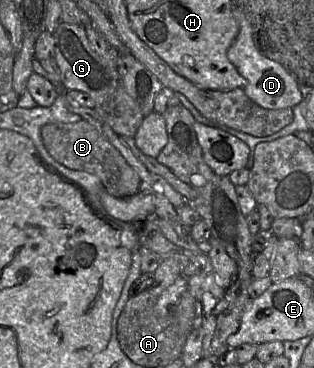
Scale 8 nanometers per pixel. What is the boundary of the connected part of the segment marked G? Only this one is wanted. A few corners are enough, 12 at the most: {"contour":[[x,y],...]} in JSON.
{"contour":[[85,26],[53,37],[64,87],[88,94],[117,135],[145,116],[118,67],[92,48]]}

